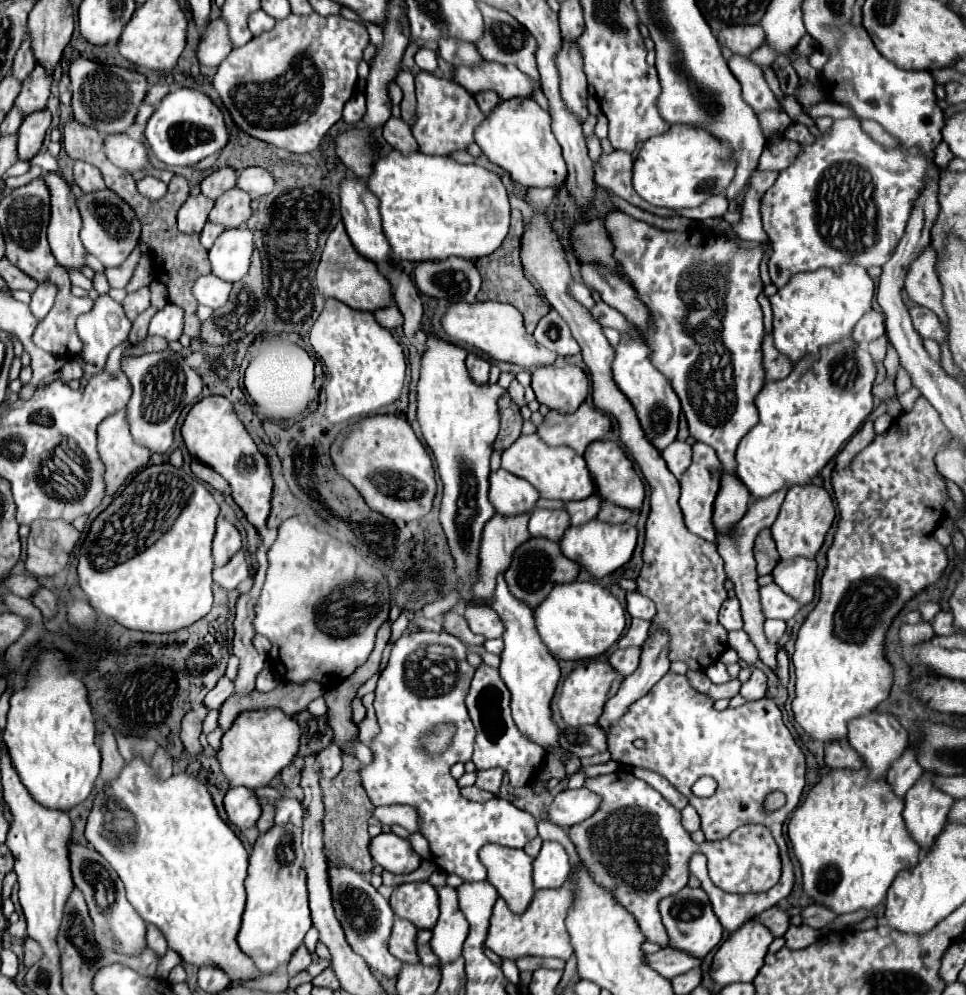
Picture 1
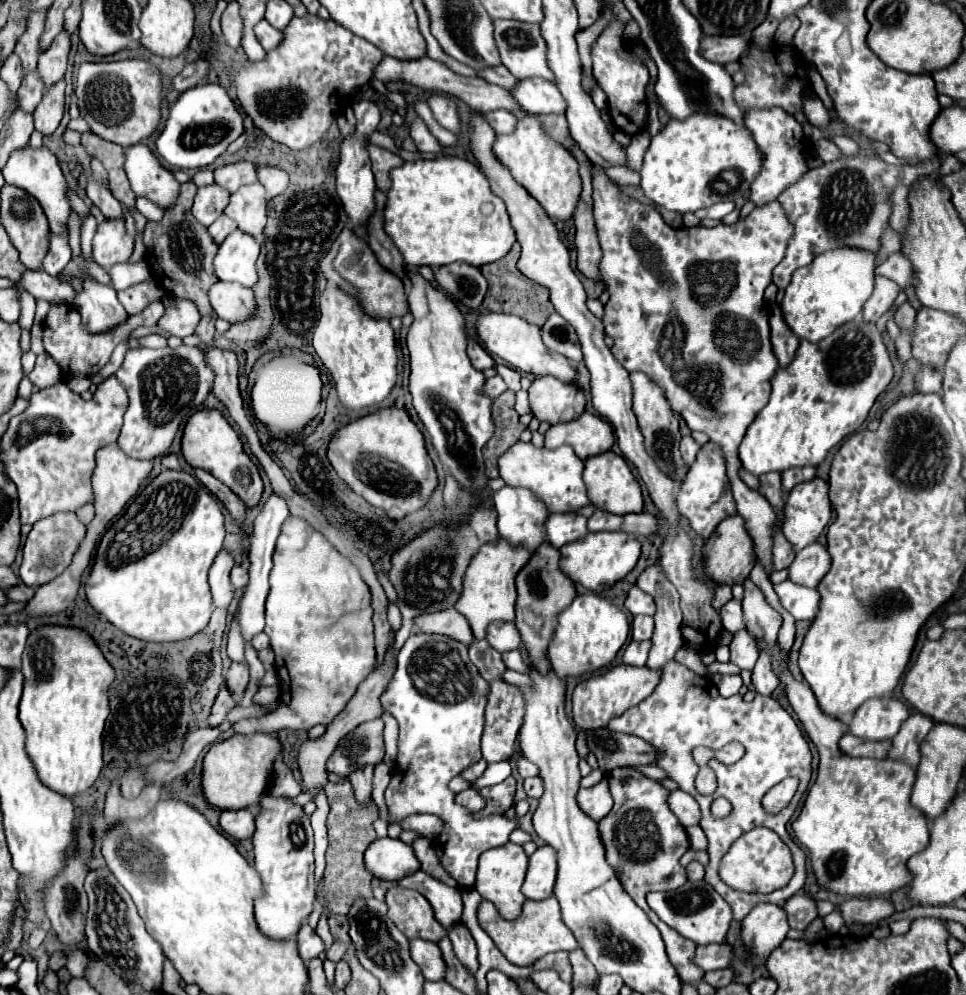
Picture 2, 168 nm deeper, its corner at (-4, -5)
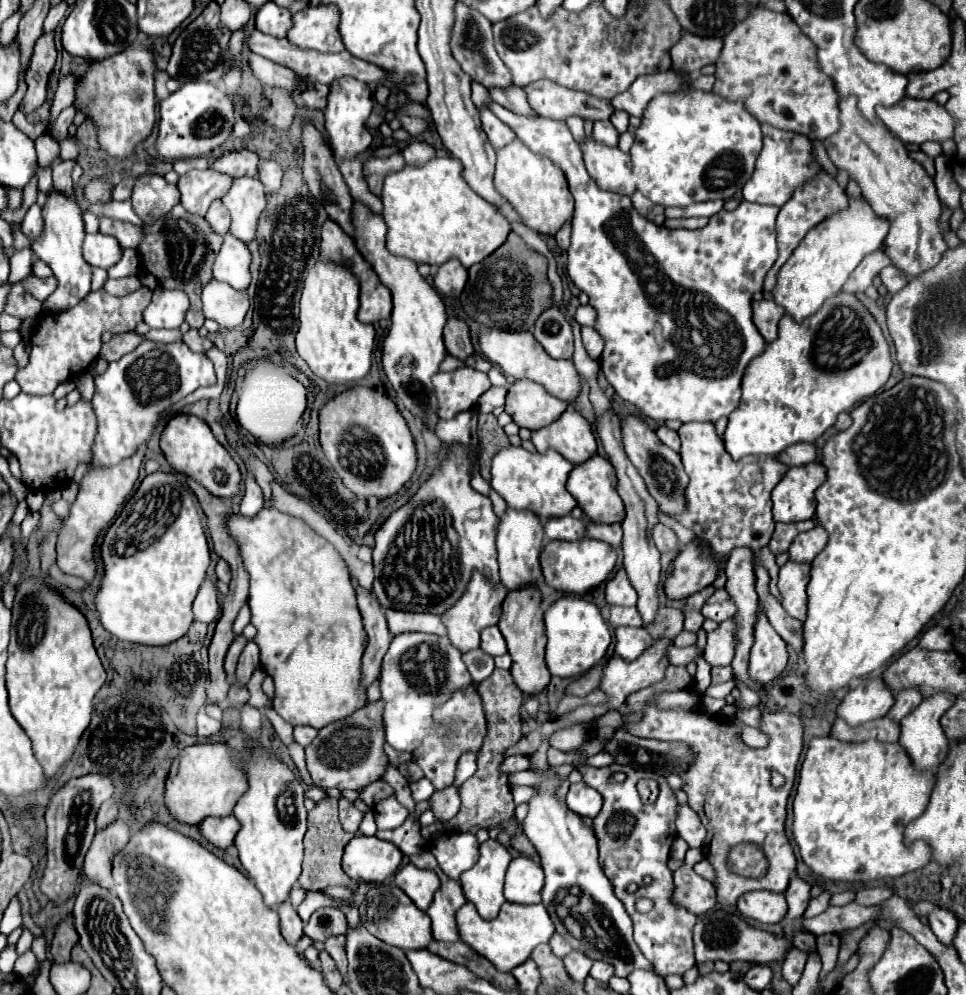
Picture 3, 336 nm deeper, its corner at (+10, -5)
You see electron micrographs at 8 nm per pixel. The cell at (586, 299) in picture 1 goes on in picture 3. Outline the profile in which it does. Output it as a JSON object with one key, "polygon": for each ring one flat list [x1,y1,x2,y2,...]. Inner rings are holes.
{"polygon":[[586,304,586,306,578,306,574,318,576,318,576,322,578,322,580,326,592,326,594,320,596,320,596,310,594,310,590,304]]}

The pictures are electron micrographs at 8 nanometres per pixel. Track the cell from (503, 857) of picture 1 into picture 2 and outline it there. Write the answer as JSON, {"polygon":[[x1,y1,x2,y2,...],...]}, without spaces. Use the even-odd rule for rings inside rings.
{"polygon":[[504,844,492,850,486,850,480,856,480,864,478,864,478,874,476,874,476,890,480,892,480,896,484,900,490,900,496,910,500,912,502,918,506,920,514,920,520,912,522,912,522,904,524,904,524,894,520,892,522,882,524,882,524,874,528,868,528,856,524,854,520,844]]}

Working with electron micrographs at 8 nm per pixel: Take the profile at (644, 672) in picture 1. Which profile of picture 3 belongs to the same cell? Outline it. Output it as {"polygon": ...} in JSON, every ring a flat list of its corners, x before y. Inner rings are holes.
{"polygon":[[608,412,602,420,598,420,598,434,602,438,602,444,608,452,608,458,612,462,612,466,616,468,618,490,620,490,620,496,626,504,626,518,622,522,622,528,624,528,624,538,622,538,624,570,630,578,630,584,638,592,638,612,640,612,642,622,644,622,642,626,646,628,648,624,654,622,654,618,658,614,658,608,660,608,660,552,652,544,652,538,650,538,650,530,658,522,658,518,656,518,658,508,656,508,656,500,652,500,650,492,646,490,644,480,636,472,636,468,632,468,632,464,630,464,630,460,624,452,622,436,620,436,620,420,614,412]]}

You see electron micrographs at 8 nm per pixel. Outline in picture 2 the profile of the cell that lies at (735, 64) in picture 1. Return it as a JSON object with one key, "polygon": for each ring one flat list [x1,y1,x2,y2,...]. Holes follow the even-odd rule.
{"polygon":[[768,108,768,110,748,110,746,112,746,126,754,134,754,140,758,142,762,154,764,154,764,166,758,178,752,184,750,200,756,206,762,206,766,202,776,200,786,188,790,188,800,176,808,172,806,164,806,136,802,126,794,120,794,116,788,116,782,108]]}

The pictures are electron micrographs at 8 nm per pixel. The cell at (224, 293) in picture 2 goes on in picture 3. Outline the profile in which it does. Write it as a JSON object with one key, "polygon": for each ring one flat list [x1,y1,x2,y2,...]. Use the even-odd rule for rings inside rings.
{"polygon":[[210,280,202,290,204,316,216,320,220,328,236,328,248,312,248,294,234,290,230,284]]}

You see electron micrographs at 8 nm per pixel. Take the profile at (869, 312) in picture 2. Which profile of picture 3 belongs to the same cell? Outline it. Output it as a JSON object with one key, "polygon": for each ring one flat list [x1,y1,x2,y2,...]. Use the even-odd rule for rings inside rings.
{"polygon":[[878,248,876,252,872,252,870,256,866,256,866,258,860,262,860,266,856,268,856,272,852,272,848,284,844,284,844,292,854,294,854,296,858,296,860,292,866,292,866,288,872,286,876,274,878,274,884,266,888,266,888,264,890,264,888,256,882,252,882,248]]}

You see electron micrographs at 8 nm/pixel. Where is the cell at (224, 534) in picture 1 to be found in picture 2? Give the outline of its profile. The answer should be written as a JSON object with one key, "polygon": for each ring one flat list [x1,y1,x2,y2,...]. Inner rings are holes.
{"polygon":[[222,550,210,568,210,580,208,582,210,582,210,590,212,590,212,600,214,600,212,604,216,608,228,608,228,604,234,598,234,588,230,582,232,566,234,566,232,556,226,550]]}

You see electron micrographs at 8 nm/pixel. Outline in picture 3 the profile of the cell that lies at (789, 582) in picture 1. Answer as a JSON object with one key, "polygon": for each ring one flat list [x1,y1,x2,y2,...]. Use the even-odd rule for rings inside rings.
{"polygon":[[816,526,808,532,802,532,800,536,796,536,796,540,790,544,790,560,792,562,804,562,804,564,812,564,812,560,824,550,828,536,824,534,824,528]]}

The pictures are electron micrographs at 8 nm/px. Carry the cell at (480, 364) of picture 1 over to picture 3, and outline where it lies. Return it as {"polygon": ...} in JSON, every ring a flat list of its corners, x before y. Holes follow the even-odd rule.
{"polygon":[[450,318,448,326,444,328,444,344,450,356,466,360,468,356,474,354,472,342,470,342,470,330,464,320]]}

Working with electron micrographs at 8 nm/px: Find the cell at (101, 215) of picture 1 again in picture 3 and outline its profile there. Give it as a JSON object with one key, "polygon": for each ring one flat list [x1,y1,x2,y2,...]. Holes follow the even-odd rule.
{"polygon":[[96,232,96,234,86,234,84,246,82,246,82,256,90,266,110,268,120,260,122,248,114,240,114,236]]}

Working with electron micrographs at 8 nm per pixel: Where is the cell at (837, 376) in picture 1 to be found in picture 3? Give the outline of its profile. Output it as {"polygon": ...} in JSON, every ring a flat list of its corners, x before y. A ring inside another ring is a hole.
{"polygon":[[840,292,832,300,804,320,796,324,790,316,784,316,778,326,776,342,768,344,764,354,750,362,742,378,742,400,740,406,728,416,724,432,724,446,734,460,744,456,778,456,792,444,816,442,828,428,834,426,840,412,852,410,866,398,874,396,890,378,892,360,888,342,882,336,880,326,872,314,852,294]]}

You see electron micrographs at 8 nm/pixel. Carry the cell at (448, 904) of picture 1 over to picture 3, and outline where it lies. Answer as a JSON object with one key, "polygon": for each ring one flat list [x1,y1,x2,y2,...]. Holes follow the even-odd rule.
{"polygon":[[406,864,404,868,400,868,394,882,424,912,428,910,434,900,434,894,440,888,440,880,432,870,420,870,414,864]]}

